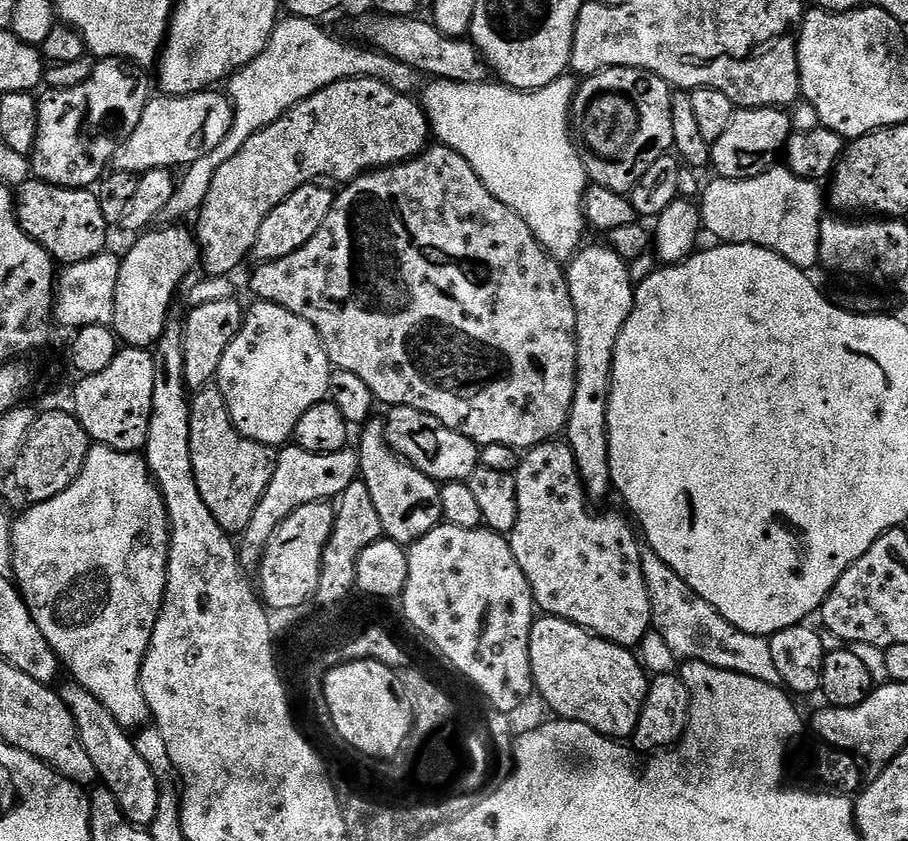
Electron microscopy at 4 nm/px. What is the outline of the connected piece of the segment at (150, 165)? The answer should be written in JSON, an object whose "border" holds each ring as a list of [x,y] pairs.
{"border":[[[205,90],[189,96],[160,94],[157,95],[157,100],[156,97],[149,99],[146,110],[142,110],[142,118],[138,118],[138,126],[134,126],[134,134],[130,134],[130,138],[126,138],[122,146],[118,146],[111,167],[117,172],[139,174],[159,168],[183,169],[189,164],[198,162],[198,158],[206,158],[210,150],[222,146],[222,138],[226,138],[226,134],[230,134],[232,129],[232,102],[223,91],[216,91],[220,90]]]}

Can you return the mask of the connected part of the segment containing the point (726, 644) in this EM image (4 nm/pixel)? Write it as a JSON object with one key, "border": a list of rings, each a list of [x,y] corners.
{"border":[[[646,542],[640,545],[642,558],[642,578],[646,578],[646,590],[650,594],[650,614],[652,615],[651,631],[662,634],[674,650],[677,661],[697,660],[710,666],[718,666],[722,670],[730,670],[738,674],[746,674],[750,678],[758,678],[758,682],[780,684],[778,665],[774,662],[774,654],[770,651],[770,639],[767,636],[755,636],[738,630],[706,598],[702,598]]]}

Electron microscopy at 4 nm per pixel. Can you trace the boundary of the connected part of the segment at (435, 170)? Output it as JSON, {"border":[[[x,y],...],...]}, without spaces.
{"border":[[[439,142],[433,143],[425,148],[424,151],[419,152],[413,160],[406,160],[402,164],[392,164],[389,168],[377,168],[371,172],[366,172],[363,176],[357,176],[356,179],[347,181],[341,188],[344,189],[339,189],[336,192],[336,201],[330,210],[329,216],[326,218],[326,222],[322,222],[322,227],[318,229],[318,234],[314,234],[314,238],[310,238],[310,242],[306,242],[306,246],[302,246],[302,250],[294,250],[294,254],[286,254],[286,258],[265,260],[255,265],[257,267],[256,273],[252,276],[253,297],[256,300],[265,300],[271,304],[282,306],[286,310],[290,310],[290,314],[298,314],[298,318],[310,322],[310,326],[314,326],[316,333],[322,338],[328,361],[332,363],[333,369],[341,368],[342,370],[350,370],[350,374],[358,374],[358,378],[362,378],[362,382],[366,382],[366,386],[370,386],[374,398],[381,405],[410,406],[414,410],[422,410],[426,414],[441,420],[450,430],[470,438],[478,446],[501,444],[513,450],[527,450],[559,437],[556,435],[559,432],[561,435],[568,427],[570,406],[574,402],[574,386],[576,385],[574,302],[570,302],[568,277],[561,261],[555,260],[550,253],[544,251],[544,247],[540,245],[538,238],[534,238],[530,226],[526,226],[526,222],[522,222],[522,218],[518,218],[518,214],[514,214],[514,210],[510,210],[510,206],[498,202],[498,198],[494,198],[494,194],[490,194],[490,190],[486,190],[486,186],[480,181],[478,174],[474,174],[470,162],[466,162],[466,158],[462,158],[462,154],[444,147]]]}

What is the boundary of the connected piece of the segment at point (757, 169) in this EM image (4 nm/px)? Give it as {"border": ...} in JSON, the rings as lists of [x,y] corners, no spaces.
{"border":[[[737,107],[730,127],[722,133],[722,138],[712,144],[711,171],[717,177],[730,180],[752,179],[761,175],[785,155],[788,139],[794,125],[783,108],[741,108]]]}

